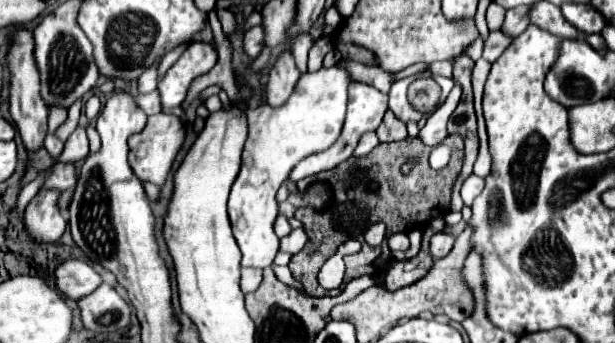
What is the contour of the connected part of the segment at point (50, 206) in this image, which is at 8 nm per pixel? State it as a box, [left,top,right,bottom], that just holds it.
[23,191,67,243]

